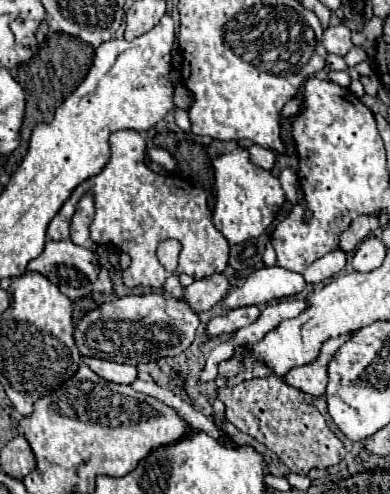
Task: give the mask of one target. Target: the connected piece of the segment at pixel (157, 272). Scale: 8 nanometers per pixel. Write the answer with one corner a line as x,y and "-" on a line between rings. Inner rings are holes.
121,130
121,132
111,134
109,136
109,146
111,146
111,158
105,164
105,168
73,190
69,200
63,204
63,208
51,220
51,224
47,228
47,236
51,240
67,240
69,238
69,222
71,222
71,216
75,212
77,200
87,190
93,190
93,194
95,194
95,218
93,218
93,224
91,224
91,238
97,244
111,242
111,244
119,246
123,252
127,252
133,258
131,266
123,272
125,286
129,286
129,288
135,288
135,286
163,288
163,282
171,274
177,274
177,276
179,274
189,274
191,278
197,280
197,278
207,278
207,276
211,276
215,272
223,272
227,268
227,260
229,260
229,242
213,226
205,192
201,188
197,188
197,186
191,186
191,184
183,182
178,177
167,176
165,178
165,176
161,176
161,174
157,174
145,166
147,142
135,130
-
167,238
175,238
175,240
179,240
183,244
183,250
181,250
181,256
179,256
179,266
173,272
165,270
163,264
157,258
157,246
159,246
159,242
163,242

